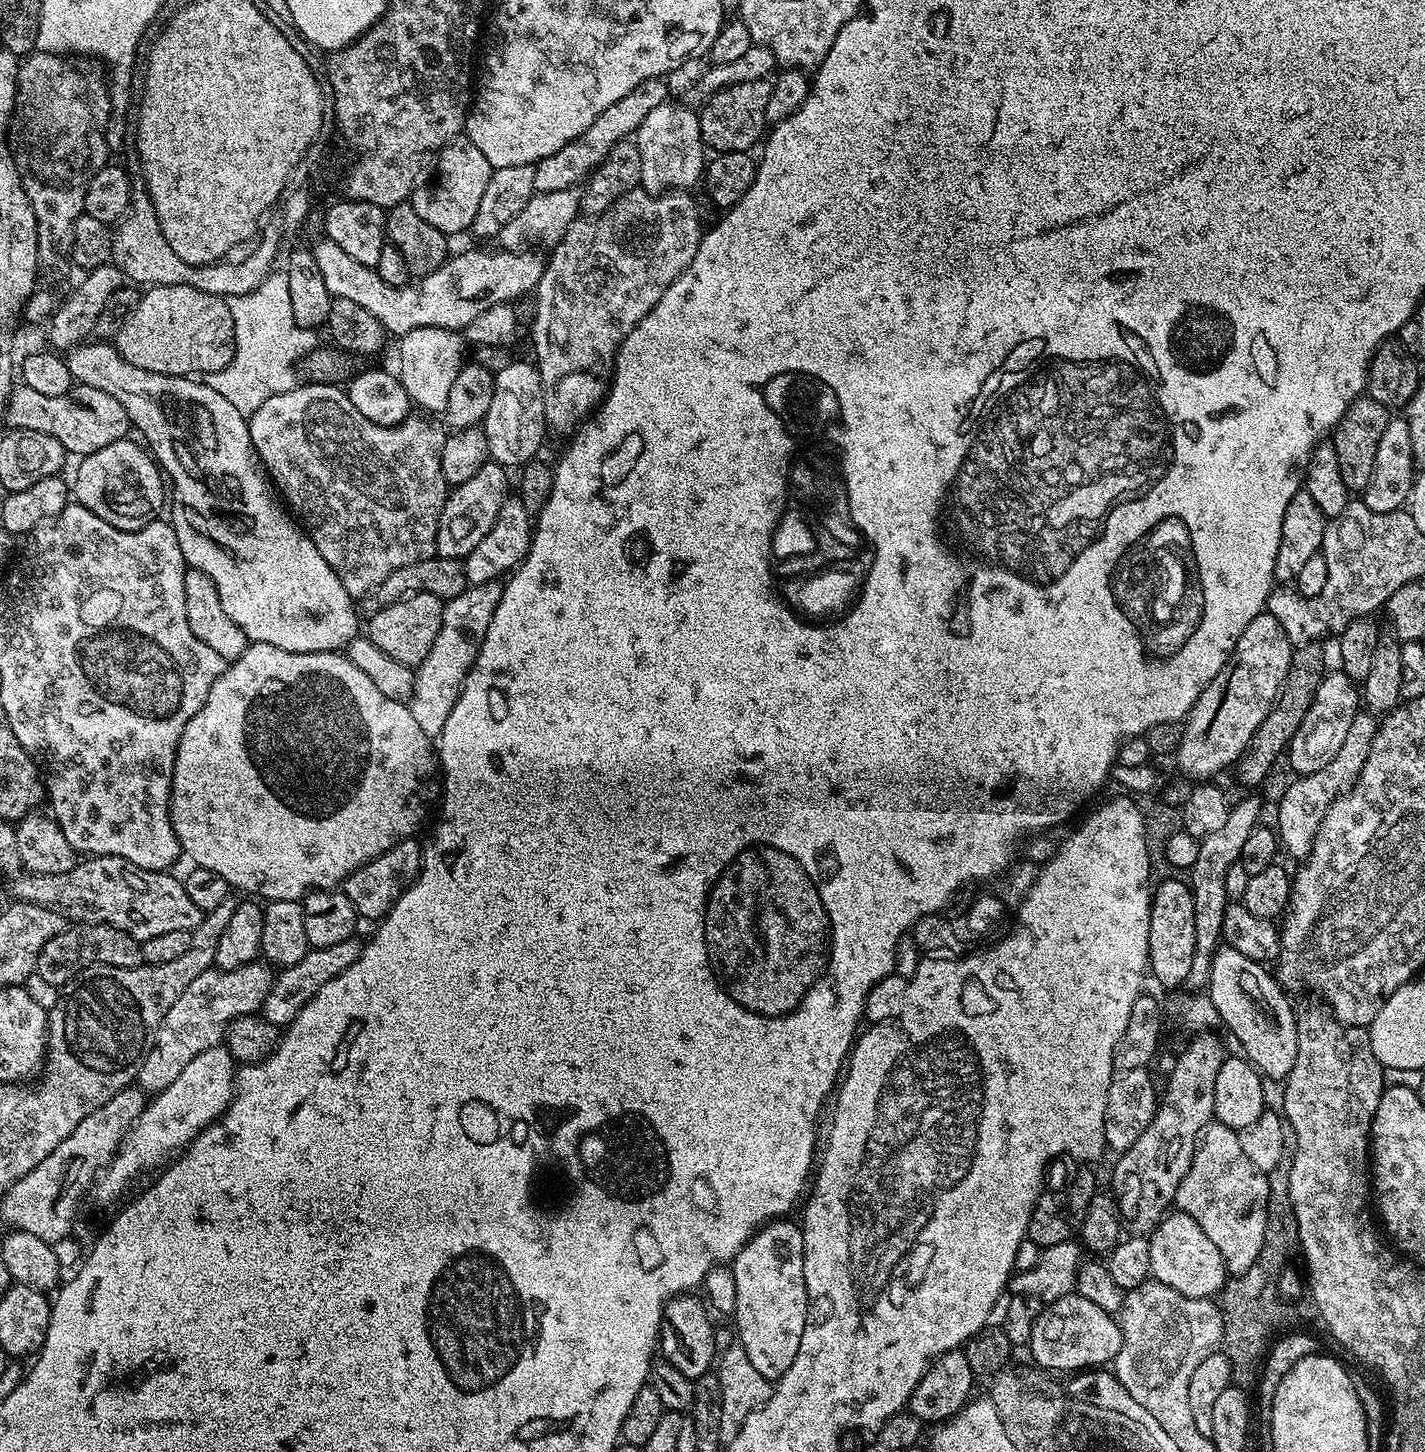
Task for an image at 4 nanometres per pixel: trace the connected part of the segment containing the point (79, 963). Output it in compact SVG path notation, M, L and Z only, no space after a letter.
M73 923L65 927L62 934L50 938L46 946L42 946L42 954L38 954L35 975L38 980L40 976L44 984L64 986L79 972L84 972L87 968L93 968L99 964L115 968L139 968L144 963L140 945L141 941L135 940L133 936L122 930L111 928L109 924Z

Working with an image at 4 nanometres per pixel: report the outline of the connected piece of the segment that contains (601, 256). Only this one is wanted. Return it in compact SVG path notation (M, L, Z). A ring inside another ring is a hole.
M639 187L635 188L630 196L631 199L636 199L632 205L624 202L617 207L606 210L600 216L577 218L573 221L569 229L566 230L565 236L551 249L552 257L547 257L540 283L534 289L536 317L532 320L532 352L536 355L534 363L538 378L544 384L544 419L549 425L557 424L560 428L573 427L572 429L575 429L577 426L583 425L595 413L596 409L600 407L601 400L610 391L612 365L616 362L616 352L620 349L620 344L626 338L626 334L630 334L630 330L634 330L634 326L638 326L638 322L642 322L642 318L646 318L646 314L650 314L650 310L654 310L658 298L662 298L662 294L666 294L666 290L676 281L678 274L682 274L686 270L686 266L690 266L690 262L700 245L702 235L700 214L696 210L695 202L688 197L691 195L687 191L673 190L663 194L646 195L644 189Z

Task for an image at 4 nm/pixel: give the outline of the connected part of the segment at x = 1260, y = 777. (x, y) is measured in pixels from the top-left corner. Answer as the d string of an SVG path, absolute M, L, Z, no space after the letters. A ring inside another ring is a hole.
M1297 647L1292 654L1290 670L1284 679L1284 685L1280 687L1280 695L1276 697L1276 703L1262 718L1262 726L1254 734L1254 738L1248 743L1248 748L1236 759L1234 773L1236 780L1244 790L1256 790L1264 783L1264 779L1277 767L1276 759L1283 757L1288 750L1288 744L1298 734L1298 726L1302 726L1302 718L1306 718L1306 710L1310 710L1310 702L1314 702L1314 694L1326 675L1324 660L1320 657L1319 647Z

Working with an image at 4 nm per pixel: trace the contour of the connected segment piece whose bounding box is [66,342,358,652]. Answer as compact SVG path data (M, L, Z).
M85 342L79 344L77 348L67 349L66 359L72 379L76 384L94 386L94 390L106 390L106 394L111 394L116 401L122 402L128 415L129 425L135 431L137 428L144 435L143 443L146 445L147 451L151 453L157 465L162 469L163 475L170 481L170 508L172 504L170 523L172 529L178 534L178 546L184 555L185 565L188 568L202 570L211 578L218 590L218 598L222 600L222 610L226 610L226 614L230 614L230 622L237 624L248 635L251 643L278 646L278 650L290 650L291 652L340 652L351 640L357 639L356 610L352 606L354 598L348 593L346 586L342 586L342 582L338 578L338 574L334 574L330 562L326 562L326 558L322 558L322 554L318 554L318 546L314 546L308 533L293 519L289 509L282 503L281 497L274 491L274 485L268 473L264 471L264 463L260 461L254 442L250 438L248 417L238 414L238 409L231 402L226 402L226 398L222 398L222 394L218 394L218 390L210 390L210 386L206 382L187 376L167 376L135 368L133 364L120 357L120 351L111 343L92 343Z

